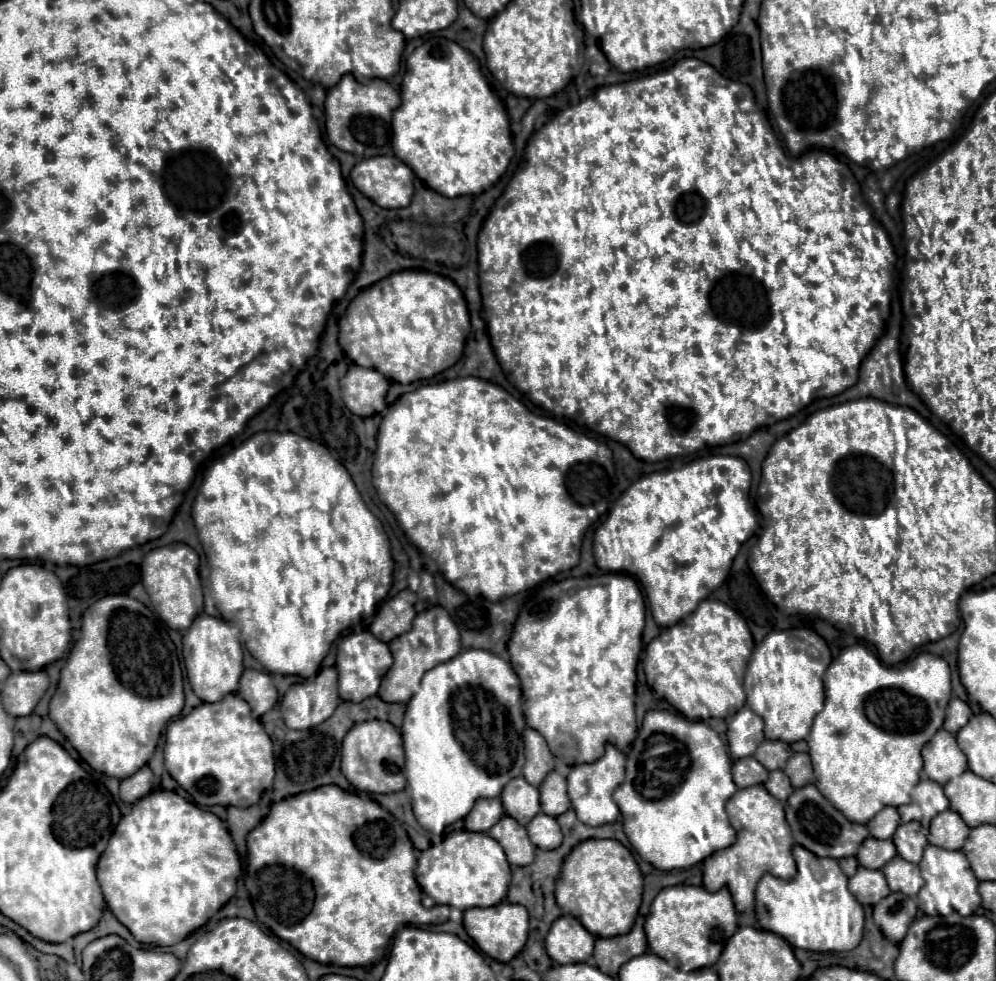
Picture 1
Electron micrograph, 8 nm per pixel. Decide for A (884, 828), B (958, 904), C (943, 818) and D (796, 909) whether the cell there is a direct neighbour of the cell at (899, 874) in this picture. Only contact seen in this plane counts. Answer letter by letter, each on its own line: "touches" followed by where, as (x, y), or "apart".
A: apart
B: touches (922, 878)
C: apart
D: apart

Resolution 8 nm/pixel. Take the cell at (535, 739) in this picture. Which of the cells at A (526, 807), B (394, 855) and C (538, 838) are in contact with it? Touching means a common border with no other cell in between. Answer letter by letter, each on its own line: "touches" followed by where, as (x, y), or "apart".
A: touches (529, 782)
B: apart
C: apart

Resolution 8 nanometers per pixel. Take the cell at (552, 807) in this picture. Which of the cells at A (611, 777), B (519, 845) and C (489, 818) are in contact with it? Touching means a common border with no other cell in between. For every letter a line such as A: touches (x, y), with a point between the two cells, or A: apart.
A: touches (567, 790)
B: apart
C: apart

